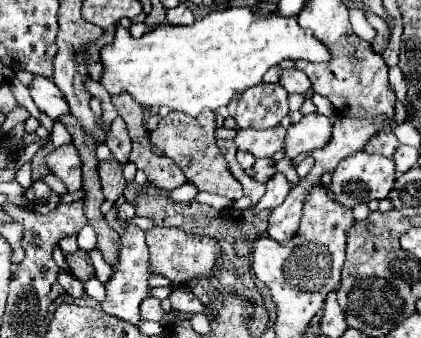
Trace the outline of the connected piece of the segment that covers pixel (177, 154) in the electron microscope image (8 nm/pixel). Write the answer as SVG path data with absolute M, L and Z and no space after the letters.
M206 110L198 118L192 118L188 114L170 112L166 118L160 120L158 128L150 134L150 142L160 148L168 158L172 158L186 174L188 182L198 186L204 192L212 192L226 198L242 198L242 184L232 176L226 158L222 156L220 148L216 146L216 124L214 124L214 112Z

